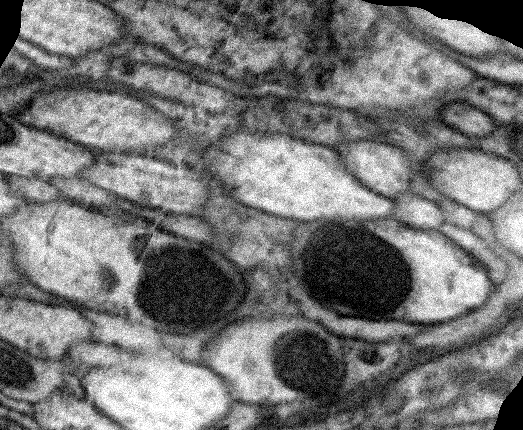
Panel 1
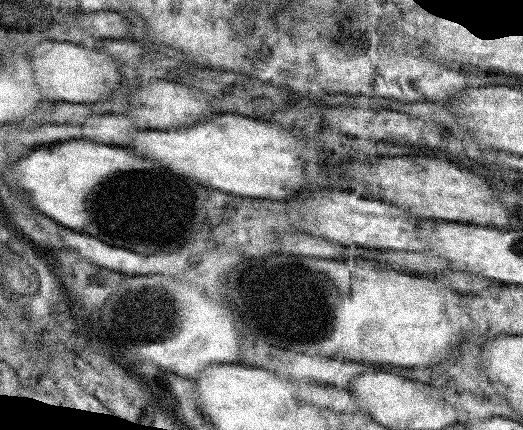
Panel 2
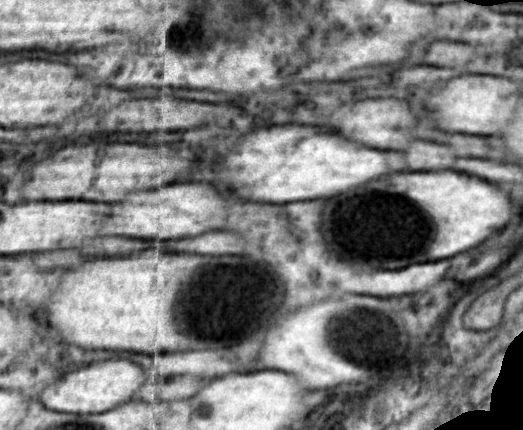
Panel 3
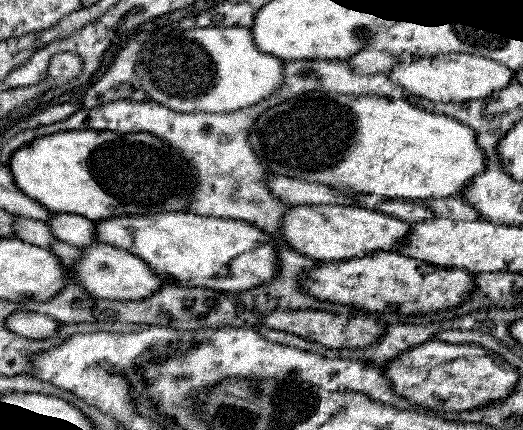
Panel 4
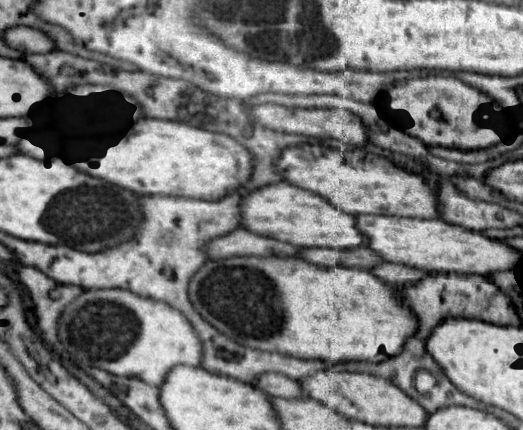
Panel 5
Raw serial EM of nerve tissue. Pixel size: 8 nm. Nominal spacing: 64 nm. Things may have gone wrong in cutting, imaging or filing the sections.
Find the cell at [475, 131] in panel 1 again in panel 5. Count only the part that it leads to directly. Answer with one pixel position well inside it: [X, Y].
[29, 40]

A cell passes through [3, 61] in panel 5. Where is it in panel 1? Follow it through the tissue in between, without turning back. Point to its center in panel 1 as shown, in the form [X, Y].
[482, 182]

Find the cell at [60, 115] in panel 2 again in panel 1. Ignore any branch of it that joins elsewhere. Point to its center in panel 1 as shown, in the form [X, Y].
[459, 215]

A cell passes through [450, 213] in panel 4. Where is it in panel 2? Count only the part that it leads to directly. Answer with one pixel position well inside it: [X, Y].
[464, 284]

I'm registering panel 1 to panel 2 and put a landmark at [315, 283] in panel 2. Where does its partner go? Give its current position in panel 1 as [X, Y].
[176, 261]

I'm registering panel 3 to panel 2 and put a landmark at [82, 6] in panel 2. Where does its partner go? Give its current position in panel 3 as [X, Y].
[457, 36]

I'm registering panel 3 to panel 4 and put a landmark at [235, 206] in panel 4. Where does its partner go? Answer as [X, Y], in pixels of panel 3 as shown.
[291, 215]

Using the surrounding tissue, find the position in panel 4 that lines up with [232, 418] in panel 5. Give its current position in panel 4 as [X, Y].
[321, 17]

